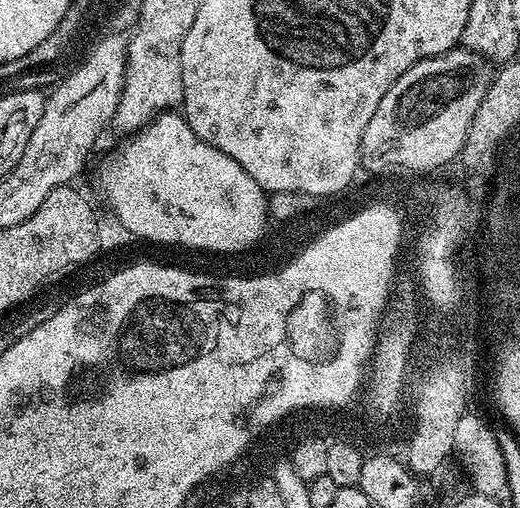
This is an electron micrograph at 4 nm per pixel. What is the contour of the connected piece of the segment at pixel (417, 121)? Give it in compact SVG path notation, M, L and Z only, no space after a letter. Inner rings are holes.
M462 45L440 55L423 59L412 65L405 73L401 73L401 77L397 77L389 93L381 97L377 113L373 113L373 118L366 126L367 136L364 139L363 152L366 155L368 172L372 176L396 177L400 168L431 167L433 163L441 163L451 156L463 139L463 131L466 130L467 121L476 103L479 103L479 98L485 97L491 84L492 74L493 67L488 60Z

